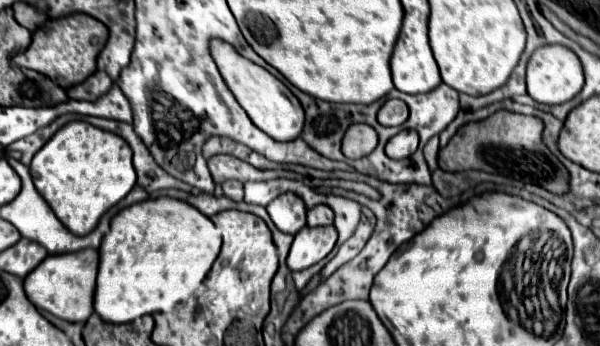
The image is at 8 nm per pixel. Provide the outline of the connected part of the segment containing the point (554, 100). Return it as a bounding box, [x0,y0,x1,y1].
[526,44,584,106]

